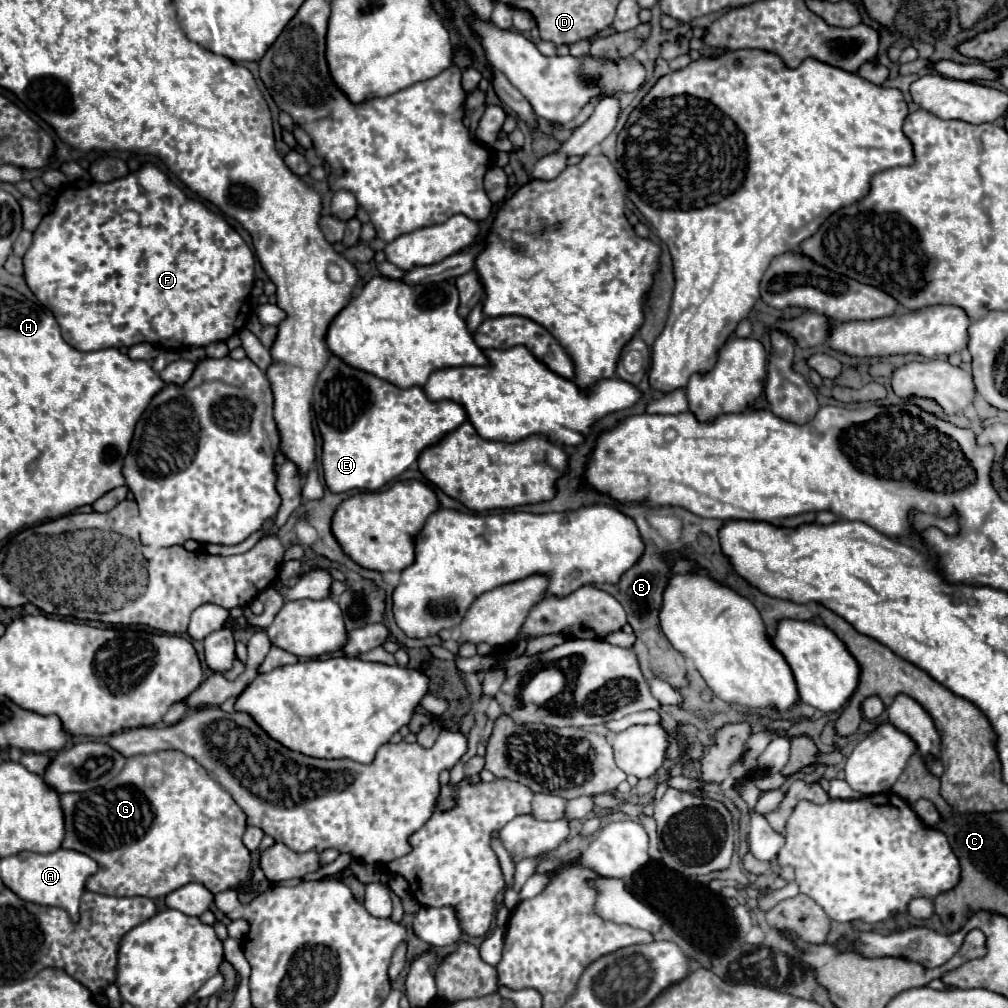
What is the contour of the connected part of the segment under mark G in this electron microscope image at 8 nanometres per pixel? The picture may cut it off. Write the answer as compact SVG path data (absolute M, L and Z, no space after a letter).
M158 751L158 753L150 753L150 755L128 757L128 763L120 771L120 775L116 775L116 779L112 779L106 787L98 787L98 789L86 791L86 793L60 795L60 803L62 803L64 827L66 827L66 835L64 835L62 847L80 851L80 853L92 857L98 863L98 873L92 875L90 881L86 881L86 889L88 891L102 893L102 895L114 895L114 897L136 897L136 895L142 895L142 897L156 899L156 897L164 897L164 895L172 893L174 889L186 885L186 883L202 883L208 891L226 891L226 889L238 887L240 883L244 883L248 879L250 861L252 859L250 859L250 851L242 843L242 833L244 833L244 827L246 827L244 811L236 805L232 795L208 775L208 771L202 765L198 765L194 759L186 757L180 751Z

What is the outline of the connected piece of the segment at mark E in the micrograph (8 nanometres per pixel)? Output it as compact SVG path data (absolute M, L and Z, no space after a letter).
M330 357L324 371L318 377L314 387L314 413L316 423L322 433L322 465L324 481L332 493L344 493L350 489L376 491L400 473L404 473L420 455L420 451L432 443L438 443L446 433L454 431L460 423L466 421L466 411L454 401L430 401L422 387L400 389L392 383L386 383L374 375L366 375L360 369L354 369L342 363L338 357Z

